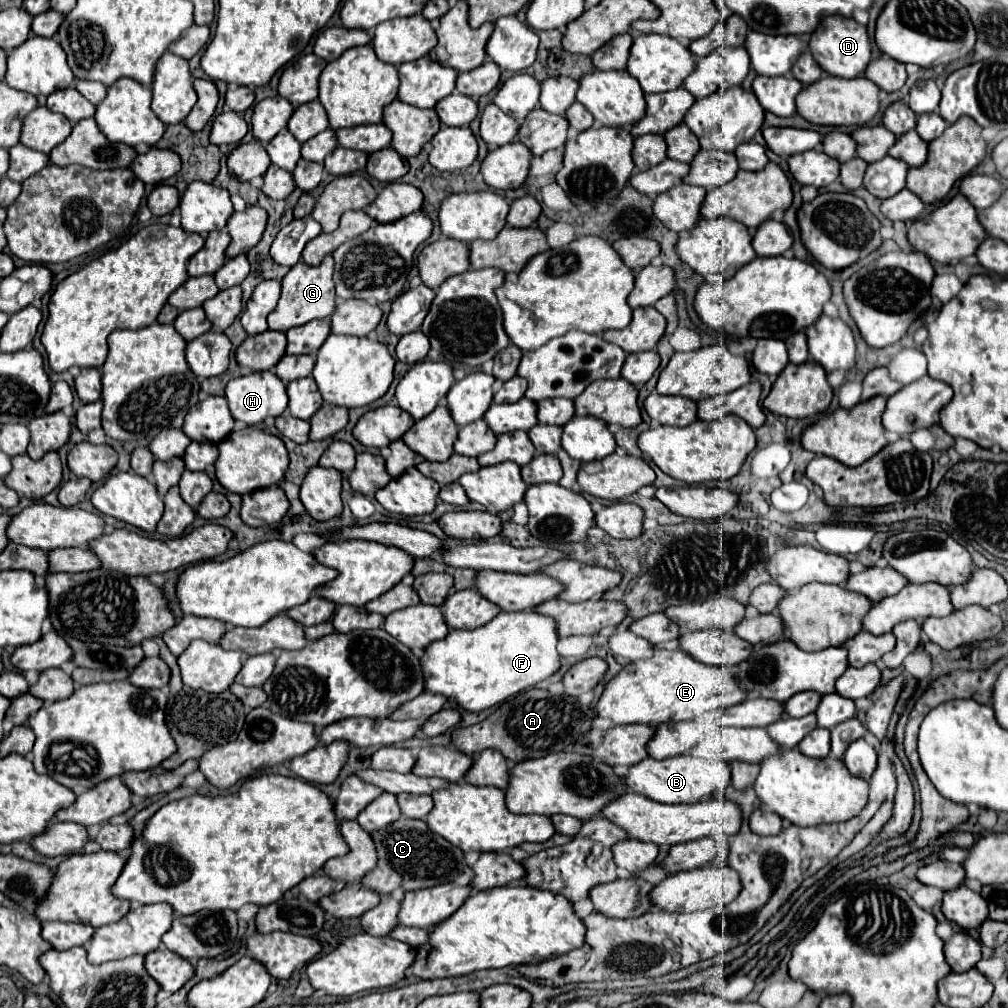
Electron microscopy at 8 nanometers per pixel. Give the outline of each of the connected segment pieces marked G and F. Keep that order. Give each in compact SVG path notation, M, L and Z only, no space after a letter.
M327 255L321 265L311 267L307 263L297 263L281 281L281 299L277 307L269 313L269 329L287 331L291 327L305 325L313 319L325 319L335 311L335 283L333 283L333 257Z
M535 611L499 613L489 623L471 631L451 629L445 639L429 643L421 655L425 691L455 699L467 711L489 709L553 675L559 669L555 645L555 621Z

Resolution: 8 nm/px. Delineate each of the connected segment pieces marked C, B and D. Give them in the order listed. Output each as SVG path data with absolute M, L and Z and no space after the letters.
M399 817L389 827L383 827L381 831L371 833L371 839L377 847L377 867L365 875L359 883L363 887L369 887L371 891L377 891L379 895L389 895L395 889L413 891L413 889L425 889L435 887L445 881L453 881L467 865L463 859L463 851L455 845L451 845L441 835L429 831L425 821L415 821L407 817Z
M677 755L673 759L643 759L641 763L633 765L629 769L629 773L625 775L625 785L629 787L629 791L635 791L643 797L649 797L653 801L659 803L695 803L701 801L701 797L711 795L717 789L723 789L729 785L729 765L725 761L717 761L715 765L705 761L705 759L697 759L691 755Z
M831 15L821 21L817 31L813 31L809 41L809 51L821 65L821 69L835 77L853 79L865 73L865 67L871 61L871 41L867 35L867 29L859 25L855 19L847 19L841 15Z

